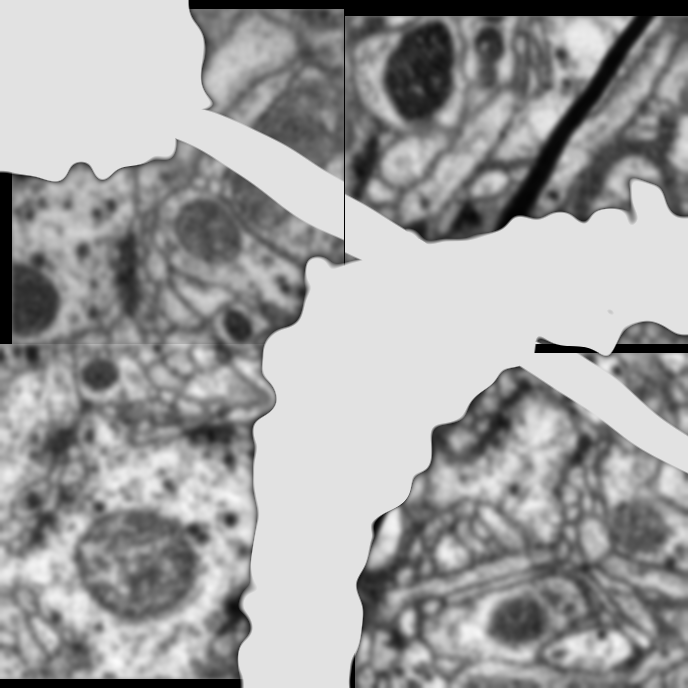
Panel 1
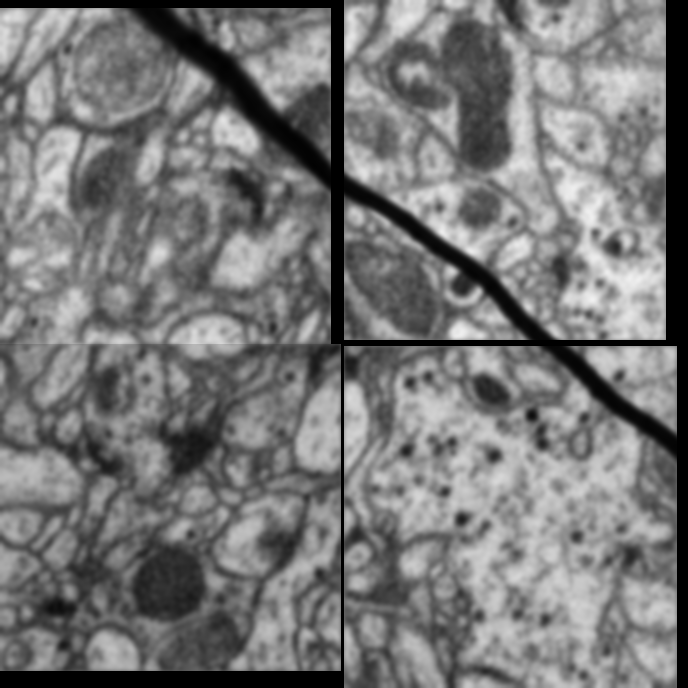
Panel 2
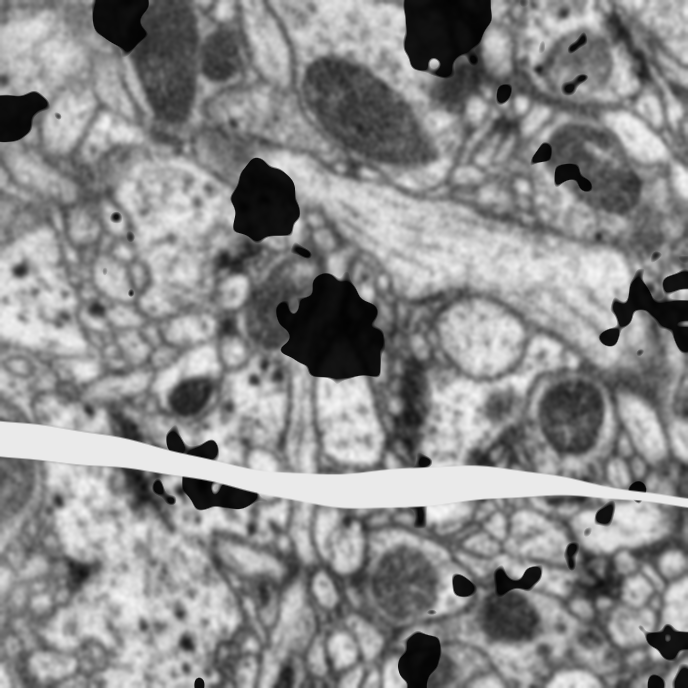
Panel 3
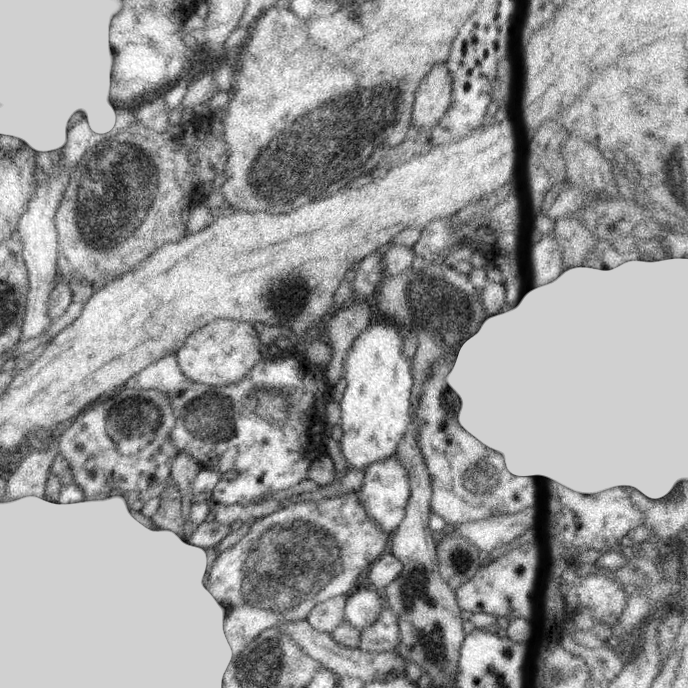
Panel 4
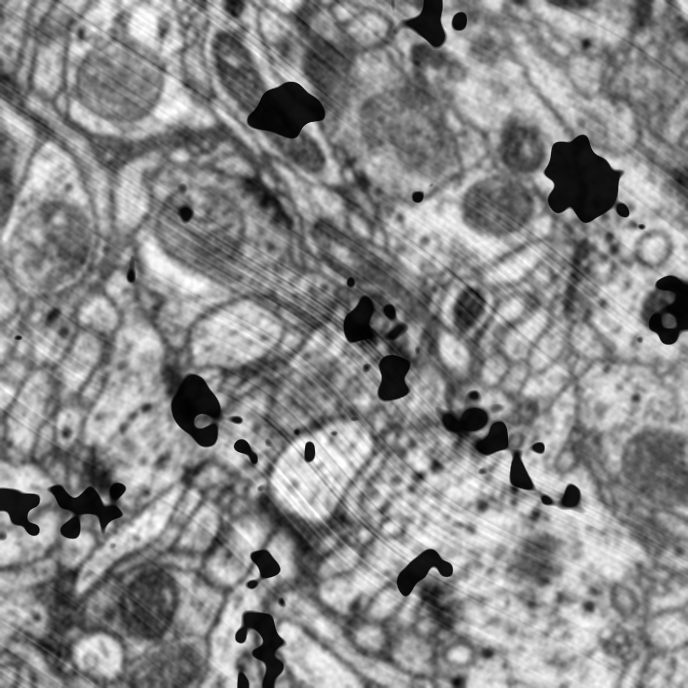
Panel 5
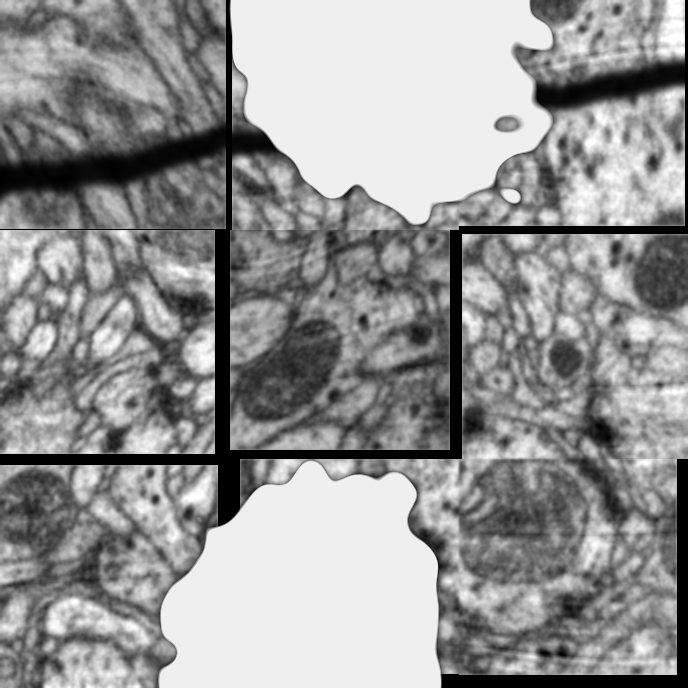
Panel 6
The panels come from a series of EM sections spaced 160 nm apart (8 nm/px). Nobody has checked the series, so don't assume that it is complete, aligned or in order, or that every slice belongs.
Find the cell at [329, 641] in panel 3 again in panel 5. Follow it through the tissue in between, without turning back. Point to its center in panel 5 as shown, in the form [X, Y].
[311, 666]

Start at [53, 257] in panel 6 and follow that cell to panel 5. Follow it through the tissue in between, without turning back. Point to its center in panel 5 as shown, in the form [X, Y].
[97, 313]

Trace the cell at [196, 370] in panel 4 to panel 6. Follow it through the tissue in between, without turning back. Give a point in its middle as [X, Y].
[251, 328]

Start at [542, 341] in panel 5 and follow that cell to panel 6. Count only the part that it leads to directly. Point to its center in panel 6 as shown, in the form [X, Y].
[578, 292]

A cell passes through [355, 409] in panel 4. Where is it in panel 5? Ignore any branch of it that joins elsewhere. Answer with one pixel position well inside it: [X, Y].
[308, 482]

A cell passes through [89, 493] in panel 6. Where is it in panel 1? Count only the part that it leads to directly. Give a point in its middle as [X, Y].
[595, 538]

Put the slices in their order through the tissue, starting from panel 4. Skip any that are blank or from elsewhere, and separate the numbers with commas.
4, 3, 2, 5, 1, 6

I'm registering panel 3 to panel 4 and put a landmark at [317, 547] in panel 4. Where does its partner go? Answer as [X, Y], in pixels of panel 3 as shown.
[377, 569]

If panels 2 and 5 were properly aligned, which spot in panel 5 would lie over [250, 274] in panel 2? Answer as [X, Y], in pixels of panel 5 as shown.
[275, 274]

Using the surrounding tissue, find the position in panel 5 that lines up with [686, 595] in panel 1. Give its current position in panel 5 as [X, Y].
[1, 589]

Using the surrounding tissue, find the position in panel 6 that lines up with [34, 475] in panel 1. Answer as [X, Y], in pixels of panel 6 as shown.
[626, 450]

